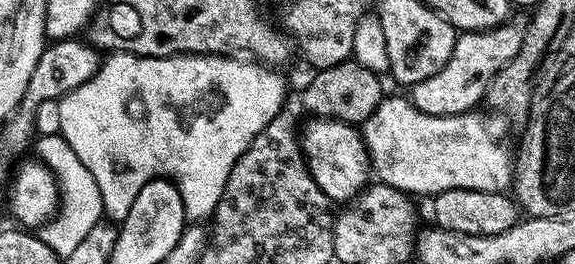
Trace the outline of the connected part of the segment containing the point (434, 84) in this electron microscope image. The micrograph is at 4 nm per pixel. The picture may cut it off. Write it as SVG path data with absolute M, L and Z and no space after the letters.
M508 19L492 29L482 29L479 33L460 32L455 39L453 55L449 55L449 63L437 71L437 75L429 75L421 83L410 86L409 100L422 113L429 115L457 115L476 108L475 105L484 100L489 83L517 55L521 47L524 26L518 25L515 19Z

